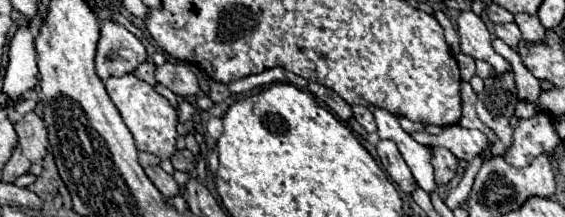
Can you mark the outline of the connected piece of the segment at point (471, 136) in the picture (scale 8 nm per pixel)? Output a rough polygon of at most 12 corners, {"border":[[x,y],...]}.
{"border":[[444,127],[412,137],[422,145],[446,147],[458,159],[480,155],[488,141],[478,129]]}

